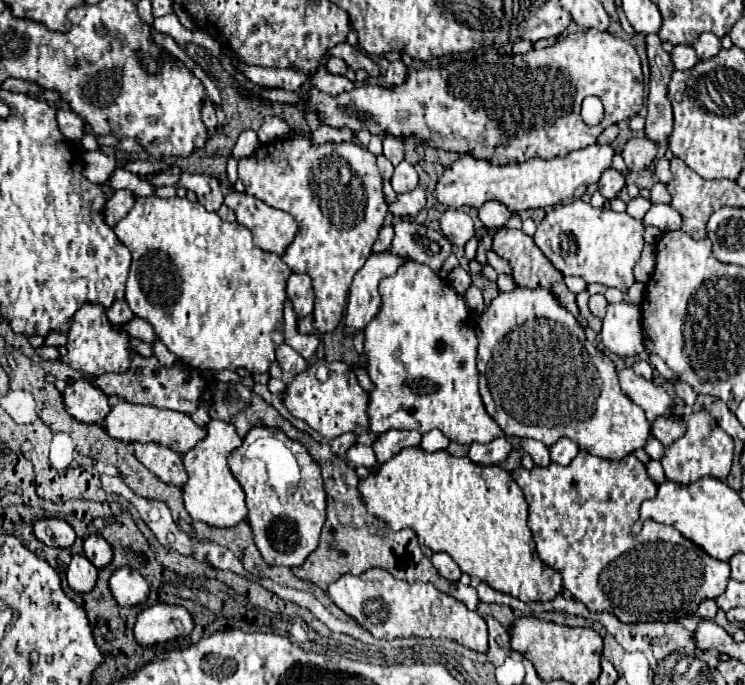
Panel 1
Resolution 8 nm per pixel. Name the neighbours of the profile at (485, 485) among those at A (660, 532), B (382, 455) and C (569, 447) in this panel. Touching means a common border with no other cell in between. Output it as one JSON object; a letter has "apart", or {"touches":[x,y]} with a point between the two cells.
{"A":{"touches":[532,535]},"B":{"touches":[398,452]},"C":"apart"}

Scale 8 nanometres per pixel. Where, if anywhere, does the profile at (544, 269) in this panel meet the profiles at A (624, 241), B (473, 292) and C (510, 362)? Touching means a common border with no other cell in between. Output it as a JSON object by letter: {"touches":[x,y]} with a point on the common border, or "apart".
{"A":{"touches":[546,257]},"B":"apart","C":{"touches":[556,300]}}

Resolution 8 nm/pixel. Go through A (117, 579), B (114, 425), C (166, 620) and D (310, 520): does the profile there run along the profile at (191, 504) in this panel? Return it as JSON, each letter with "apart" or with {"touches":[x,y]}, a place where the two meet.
{"A":"apart","B":{"touches":[198,441]},"C":"apart","D":{"touches":[237,480]}}

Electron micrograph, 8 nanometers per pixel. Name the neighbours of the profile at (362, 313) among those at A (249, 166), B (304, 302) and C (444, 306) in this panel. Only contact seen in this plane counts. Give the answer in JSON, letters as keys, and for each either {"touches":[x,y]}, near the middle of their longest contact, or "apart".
{"A":{"touches":[350,285]},"B":"apart","C":{"touches":[379,292]}}

